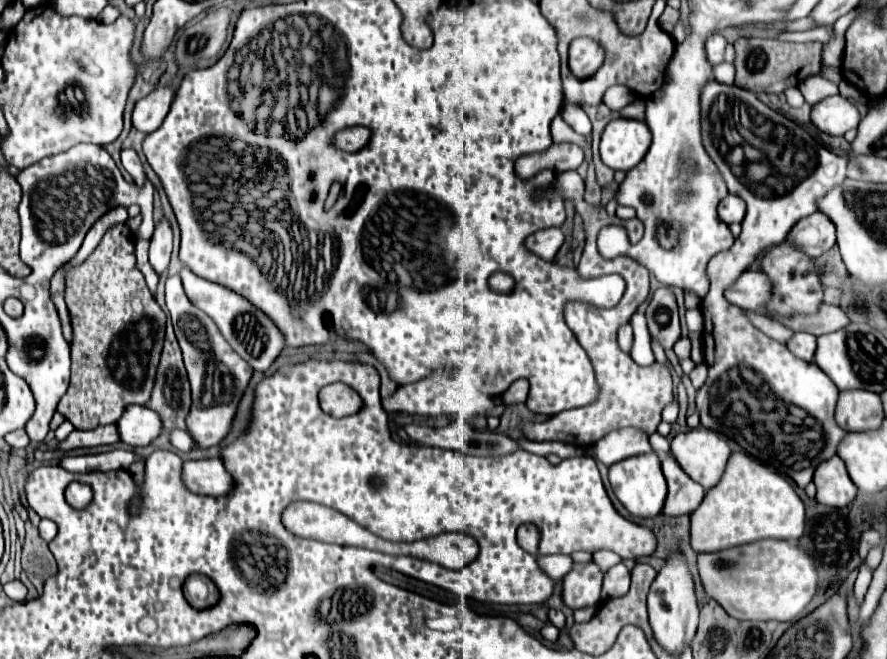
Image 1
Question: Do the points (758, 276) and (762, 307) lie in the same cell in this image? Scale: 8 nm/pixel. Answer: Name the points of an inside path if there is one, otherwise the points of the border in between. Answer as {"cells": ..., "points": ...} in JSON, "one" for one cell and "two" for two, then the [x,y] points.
{"cells":"one","points":[[763,292]]}

